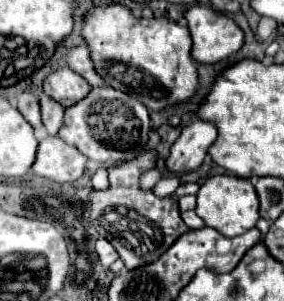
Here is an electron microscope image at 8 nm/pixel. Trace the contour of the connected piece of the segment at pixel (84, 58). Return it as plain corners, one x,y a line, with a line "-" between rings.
86,44
68,48
66,64
68,64
68,68
72,68
74,72
78,72
90,86
102,86
102,84
104,84
104,82
100,80
100,76
96,76
94,68
92,68
92,60
90,60
90,56
88,56

